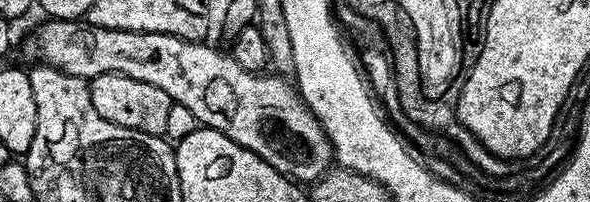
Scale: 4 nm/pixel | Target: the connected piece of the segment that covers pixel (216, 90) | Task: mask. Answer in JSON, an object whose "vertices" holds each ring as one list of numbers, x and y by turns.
{"vertices":[[76,19,44,20,46,23,34,35,29,35,21,51,29,59,37,59,38,64,54,67,68,75,83,80,94,79,103,73,119,73,123,77,135,77,135,81,147,81,155,89,163,89,167,97,179,105,187,105,195,113,198,124,210,127,243,145,251,153,258,155,267,165,271,165,288,179,301,185,312,185,334,166,333,146,315,117,315,113,305,104,300,91,288,78,276,73,258,73,243,69,235,62,232,54,216,51,208,47,208,42,180,39,177,35,155,33,154,31,128,31,127,29,107,29,91,25,88,21]]}

